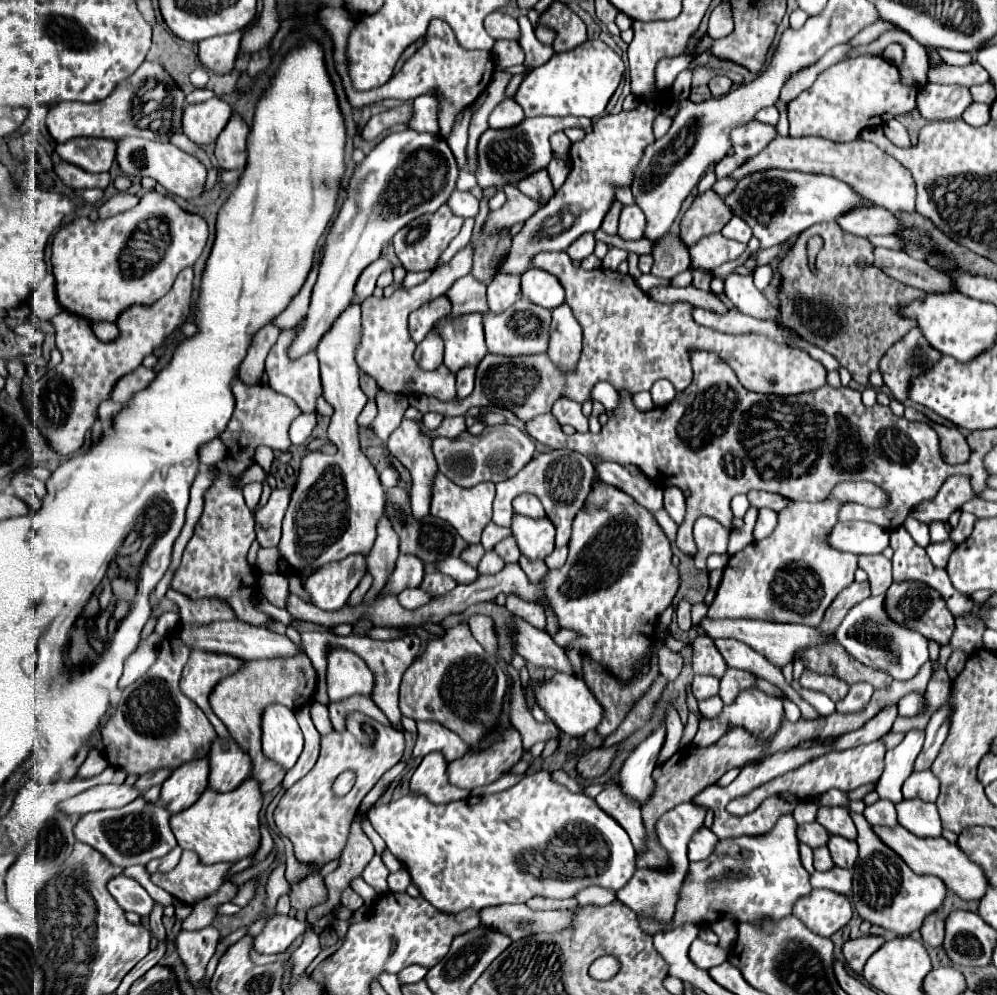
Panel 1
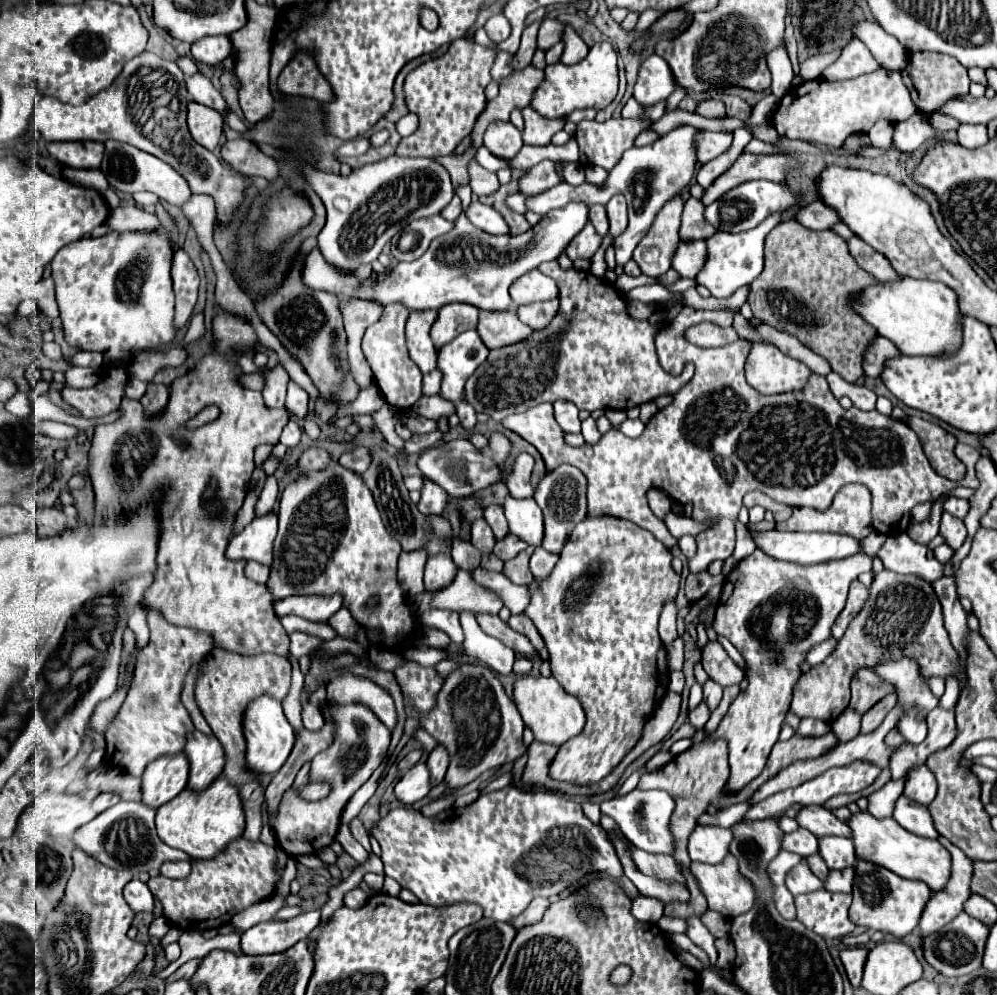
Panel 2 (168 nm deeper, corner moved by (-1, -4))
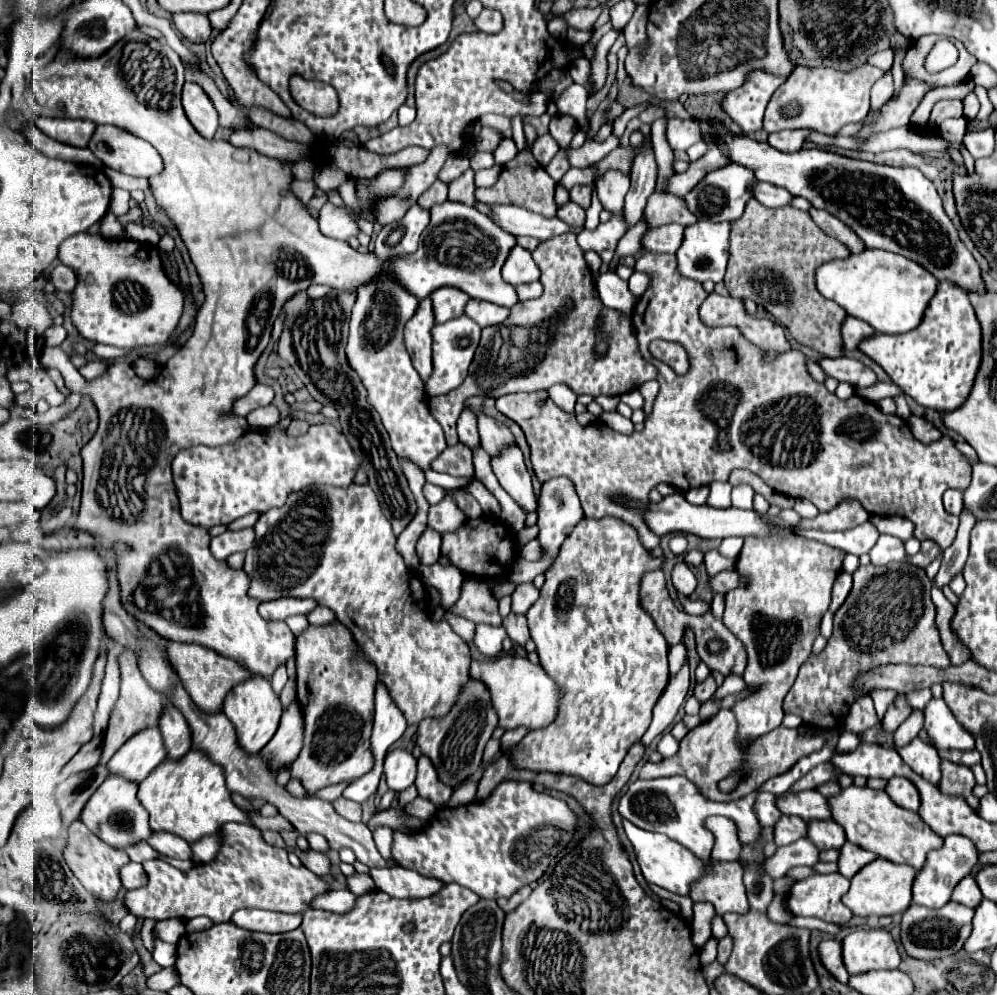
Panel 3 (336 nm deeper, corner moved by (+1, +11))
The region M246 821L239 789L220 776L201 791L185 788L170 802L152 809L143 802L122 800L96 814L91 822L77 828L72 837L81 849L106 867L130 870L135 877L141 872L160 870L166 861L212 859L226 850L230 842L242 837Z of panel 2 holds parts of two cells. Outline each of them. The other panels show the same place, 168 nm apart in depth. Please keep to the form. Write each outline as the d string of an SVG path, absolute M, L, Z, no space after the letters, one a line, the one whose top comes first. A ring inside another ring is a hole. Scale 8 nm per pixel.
M220 776L201 791L185 788L170 802L165 803L155 814L155 828L159 839L168 847L180 849L193 860L212 859L226 850L230 842L242 837L246 821L239 789Z
M122 800L102 813L96 814L91 822L77 828L72 840L76 848L85 851L99 863L113 869L130 870L135 877L138 877L141 872L160 870L162 863L166 861L188 861L193 864L192 857L180 849L168 847L163 840L159 839L155 828L155 814L156 810L143 802Z

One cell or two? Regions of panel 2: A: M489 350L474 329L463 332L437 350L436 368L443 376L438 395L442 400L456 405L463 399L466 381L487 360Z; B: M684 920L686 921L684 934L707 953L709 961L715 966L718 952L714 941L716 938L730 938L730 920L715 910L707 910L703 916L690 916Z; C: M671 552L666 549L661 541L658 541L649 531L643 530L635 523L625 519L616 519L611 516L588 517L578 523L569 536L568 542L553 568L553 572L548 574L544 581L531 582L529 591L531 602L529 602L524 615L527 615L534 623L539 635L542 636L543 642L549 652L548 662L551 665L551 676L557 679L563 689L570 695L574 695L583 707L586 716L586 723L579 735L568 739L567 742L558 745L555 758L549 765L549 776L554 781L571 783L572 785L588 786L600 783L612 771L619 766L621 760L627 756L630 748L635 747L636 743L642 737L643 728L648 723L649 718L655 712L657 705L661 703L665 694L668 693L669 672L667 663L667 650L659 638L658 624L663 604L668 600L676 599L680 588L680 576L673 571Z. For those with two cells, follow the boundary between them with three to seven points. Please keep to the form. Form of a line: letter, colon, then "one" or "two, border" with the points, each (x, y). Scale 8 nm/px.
A: one
B: two, border (700, 916), (699, 918), (704, 926), (715, 938)
C: one

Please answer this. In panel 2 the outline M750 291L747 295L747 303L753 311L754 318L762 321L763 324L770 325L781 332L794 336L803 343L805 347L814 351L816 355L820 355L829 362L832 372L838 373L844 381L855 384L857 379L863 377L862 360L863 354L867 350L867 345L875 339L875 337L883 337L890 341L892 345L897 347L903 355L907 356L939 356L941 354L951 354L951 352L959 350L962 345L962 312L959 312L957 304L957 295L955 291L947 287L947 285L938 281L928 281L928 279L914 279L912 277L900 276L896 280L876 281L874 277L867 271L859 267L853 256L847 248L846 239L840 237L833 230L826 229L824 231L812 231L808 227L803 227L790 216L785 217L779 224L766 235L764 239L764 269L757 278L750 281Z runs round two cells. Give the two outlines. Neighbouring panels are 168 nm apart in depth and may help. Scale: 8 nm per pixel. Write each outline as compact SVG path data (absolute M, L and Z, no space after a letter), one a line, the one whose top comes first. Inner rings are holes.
M787 216L764 239L764 269L757 278L750 281L747 303L755 319L794 336L816 355L826 359L832 372L838 373L844 381L855 384L864 375L862 360L867 345L878 335L874 327L851 309L849 301L863 292L865 287L877 282L855 262L842 236L830 229L812 231Z
M900 276L896 280L880 281L865 287L863 292L859 292L849 302L851 309L871 327L874 327L876 335L889 340L903 355L939 356L951 354L951 352L959 350L962 345L962 312L959 312L957 295L955 291L941 282Z

